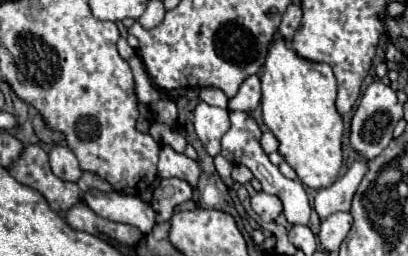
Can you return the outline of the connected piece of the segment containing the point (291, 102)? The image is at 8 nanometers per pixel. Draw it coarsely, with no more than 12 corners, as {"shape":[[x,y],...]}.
{"shape":[[276,37],[262,121],[312,189],[343,164],[344,121],[326,63]]}

